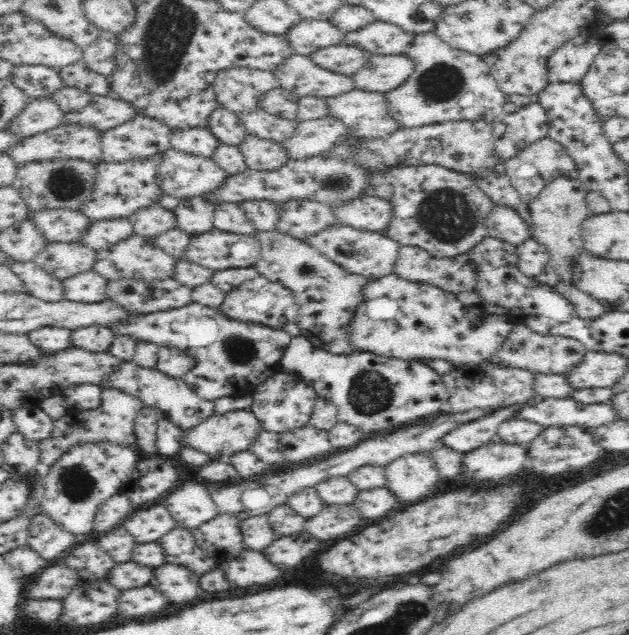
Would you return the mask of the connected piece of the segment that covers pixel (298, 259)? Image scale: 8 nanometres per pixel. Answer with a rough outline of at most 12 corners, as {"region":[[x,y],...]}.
{"region":[[257,231],[258,274],[293,291],[315,348],[352,353],[368,280],[301,239]]}

